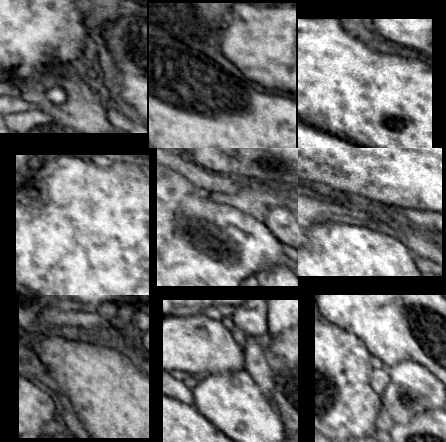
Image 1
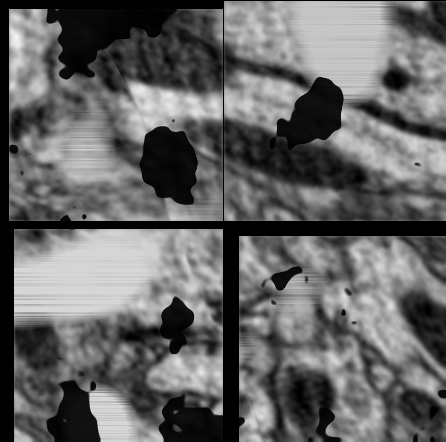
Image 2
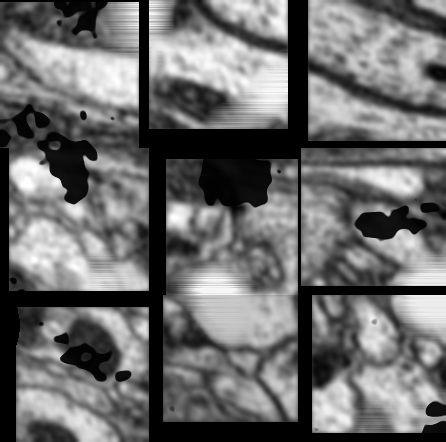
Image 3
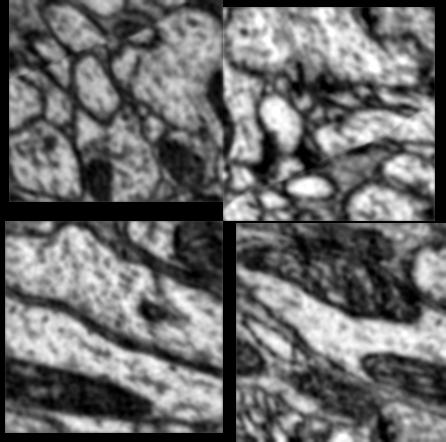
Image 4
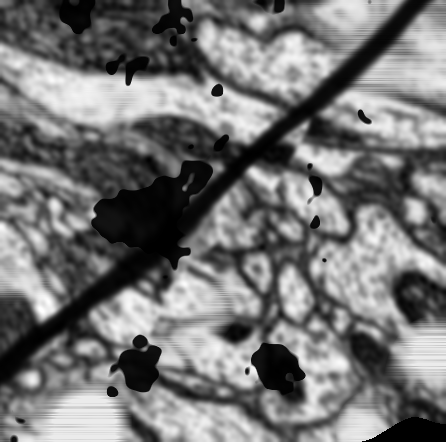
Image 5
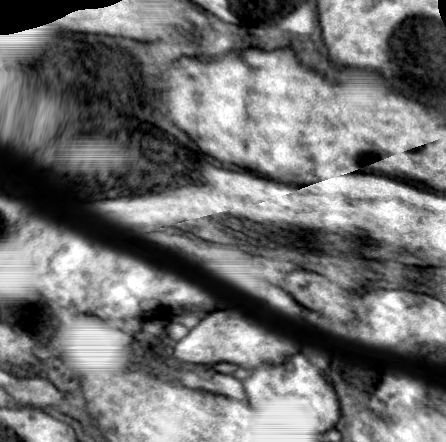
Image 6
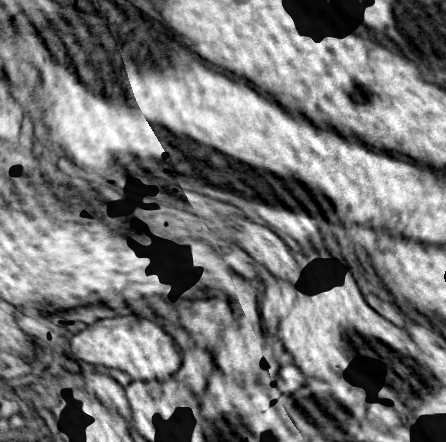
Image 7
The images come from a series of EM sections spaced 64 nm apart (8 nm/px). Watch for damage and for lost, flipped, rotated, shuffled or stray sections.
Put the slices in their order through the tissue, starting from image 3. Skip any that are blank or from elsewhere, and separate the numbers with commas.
3, 5, 4, 7, 2, 6, 1

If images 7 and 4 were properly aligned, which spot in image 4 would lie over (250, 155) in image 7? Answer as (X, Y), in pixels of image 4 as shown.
(68, 365)

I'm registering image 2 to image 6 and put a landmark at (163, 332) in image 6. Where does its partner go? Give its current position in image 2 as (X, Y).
(136, 355)

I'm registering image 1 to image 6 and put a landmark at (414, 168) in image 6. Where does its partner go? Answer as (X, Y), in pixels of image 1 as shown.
(390, 144)

